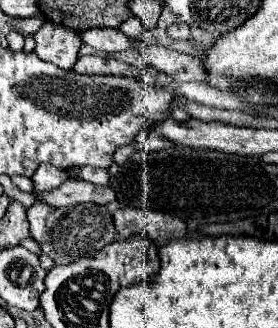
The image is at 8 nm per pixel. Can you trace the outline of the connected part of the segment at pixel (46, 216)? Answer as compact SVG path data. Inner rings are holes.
M35 201L33 207L27 209L27 219L31 225L31 237L39 241L43 253L57 265L69 265L77 259L91 257L115 241L115 225L103 205L79 203L71 207L51 207L43 201Z

